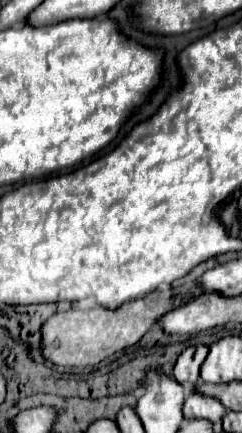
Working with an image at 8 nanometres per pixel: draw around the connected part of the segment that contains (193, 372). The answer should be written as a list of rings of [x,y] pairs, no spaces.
[[[205,344],[185,348],[173,368],[173,376],[177,378],[177,382],[181,382],[183,386],[195,386],[199,382],[199,366],[205,360],[207,352],[209,348]]]

